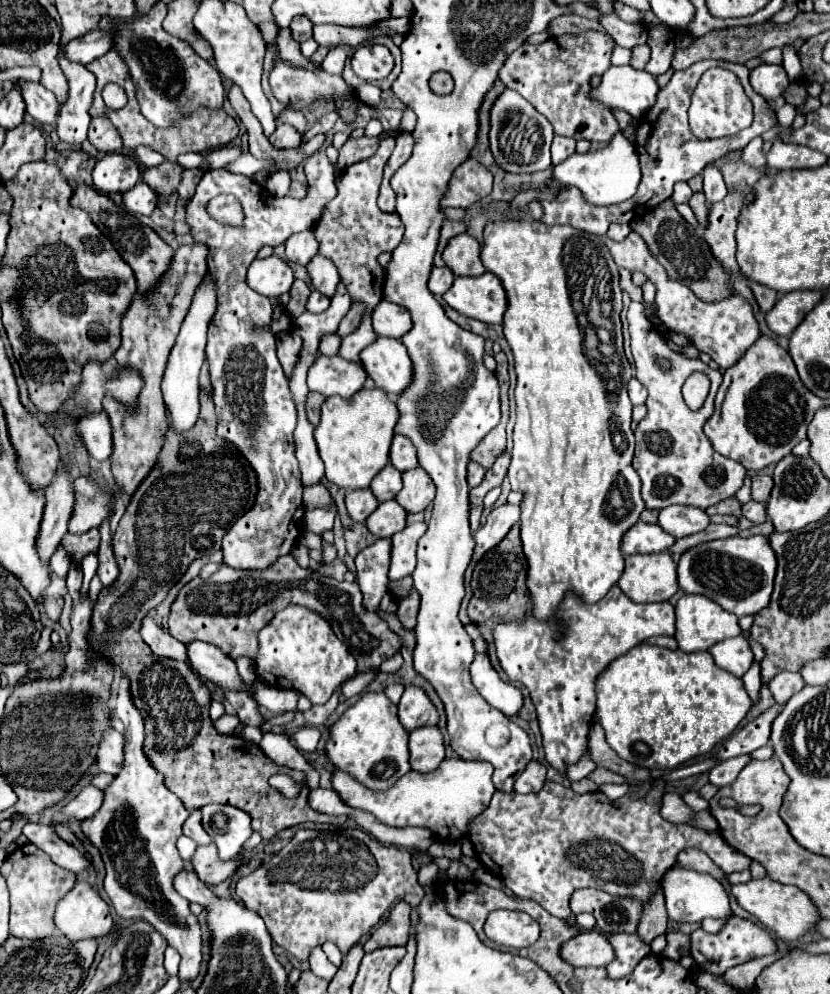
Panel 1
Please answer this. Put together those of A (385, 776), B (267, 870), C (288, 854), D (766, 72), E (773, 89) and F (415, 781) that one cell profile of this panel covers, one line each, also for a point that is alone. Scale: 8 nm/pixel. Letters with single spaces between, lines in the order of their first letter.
A
B C
D E
F

